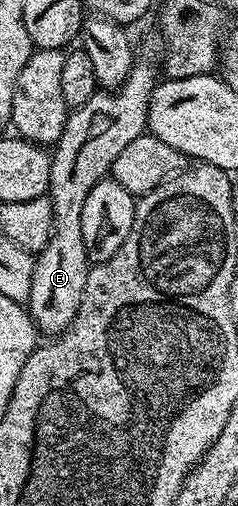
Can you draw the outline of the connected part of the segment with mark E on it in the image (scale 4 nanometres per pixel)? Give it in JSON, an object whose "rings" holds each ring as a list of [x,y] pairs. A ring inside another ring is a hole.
{"rings":[[[134,64],[127,79],[116,91],[98,91],[83,103],[83,107],[72,110],[65,118],[63,135],[57,144],[52,146],[51,183],[47,194],[53,208],[53,234],[49,236],[47,247],[36,254],[33,263],[33,278],[31,279],[31,295],[27,302],[29,316],[42,334],[60,335],[75,319],[79,311],[79,303],[83,299],[83,291],[87,283],[87,275],[91,268],[91,258],[83,243],[83,203],[87,203],[87,195],[91,195],[91,187],[95,183],[106,180],[112,170],[115,159],[119,159],[119,151],[139,139],[149,124],[149,104],[153,89],[159,84],[159,73],[149,65]]]}

